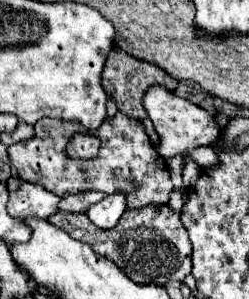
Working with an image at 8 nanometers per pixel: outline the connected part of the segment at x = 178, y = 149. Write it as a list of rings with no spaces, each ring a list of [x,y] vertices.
[[[151,85],[149,87],[149,91],[145,93],[145,99],[143,99],[143,105],[145,105],[145,111],[147,111],[149,119],[155,125],[157,135],[159,135],[157,151],[159,151],[161,157],[175,157],[179,153],[187,153],[187,151],[193,151],[197,147],[213,145],[213,143],[219,141],[221,127],[217,125],[215,115],[207,113],[199,105],[189,103],[187,99],[177,97],[175,93],[167,91],[161,85]]]

